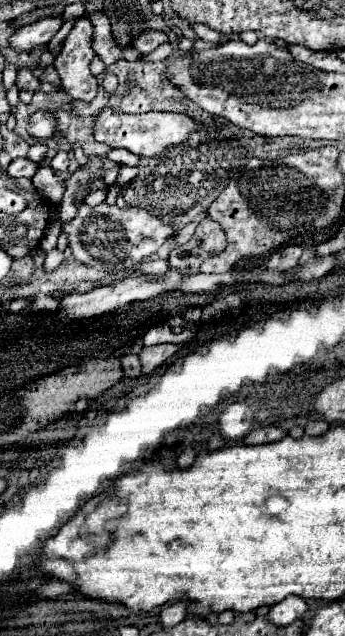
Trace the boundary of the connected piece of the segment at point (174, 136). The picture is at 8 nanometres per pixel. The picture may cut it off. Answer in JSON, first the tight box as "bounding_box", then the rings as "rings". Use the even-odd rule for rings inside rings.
{"bounding_box":[94,109,200,157],"rings":[[[104,109],[94,125],[94,139],[106,143],[108,147],[124,147],[138,157],[156,157],[166,147],[184,143],[196,131],[200,131],[200,123],[196,123],[192,117],[184,113],[150,111],[140,115],[126,115],[126,113],[116,113],[112,109]]]}

